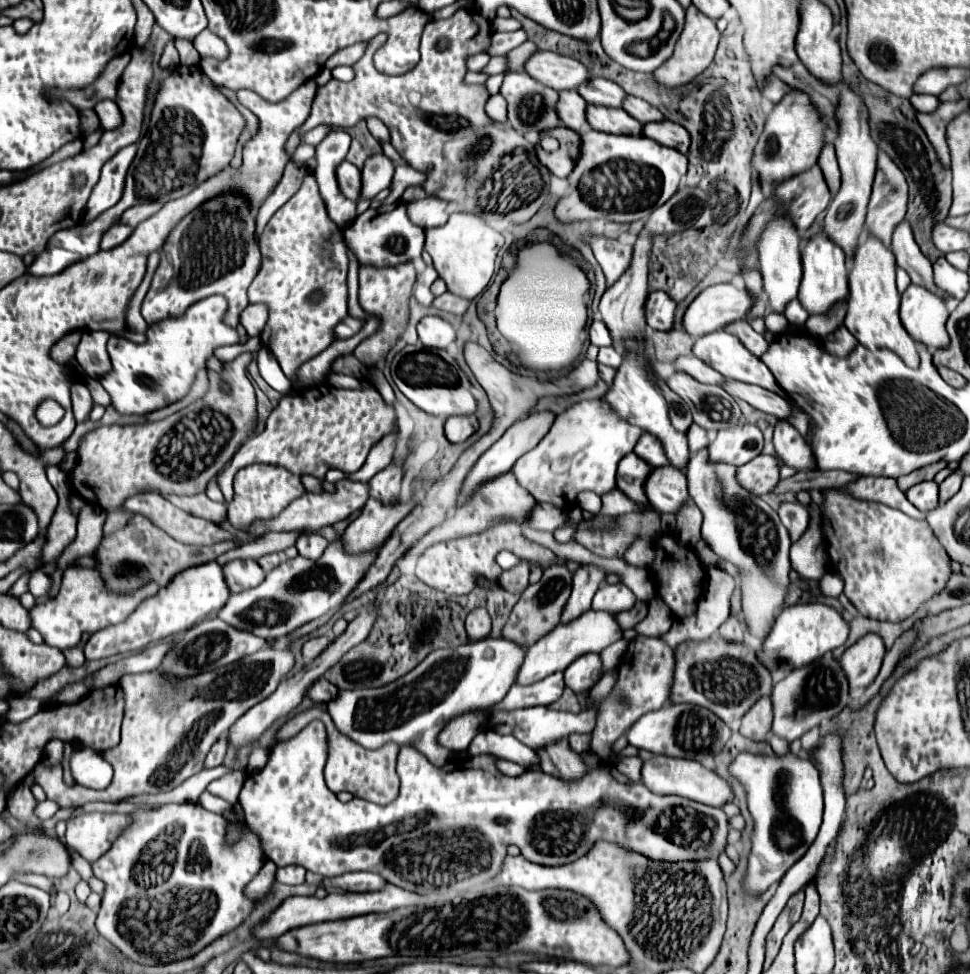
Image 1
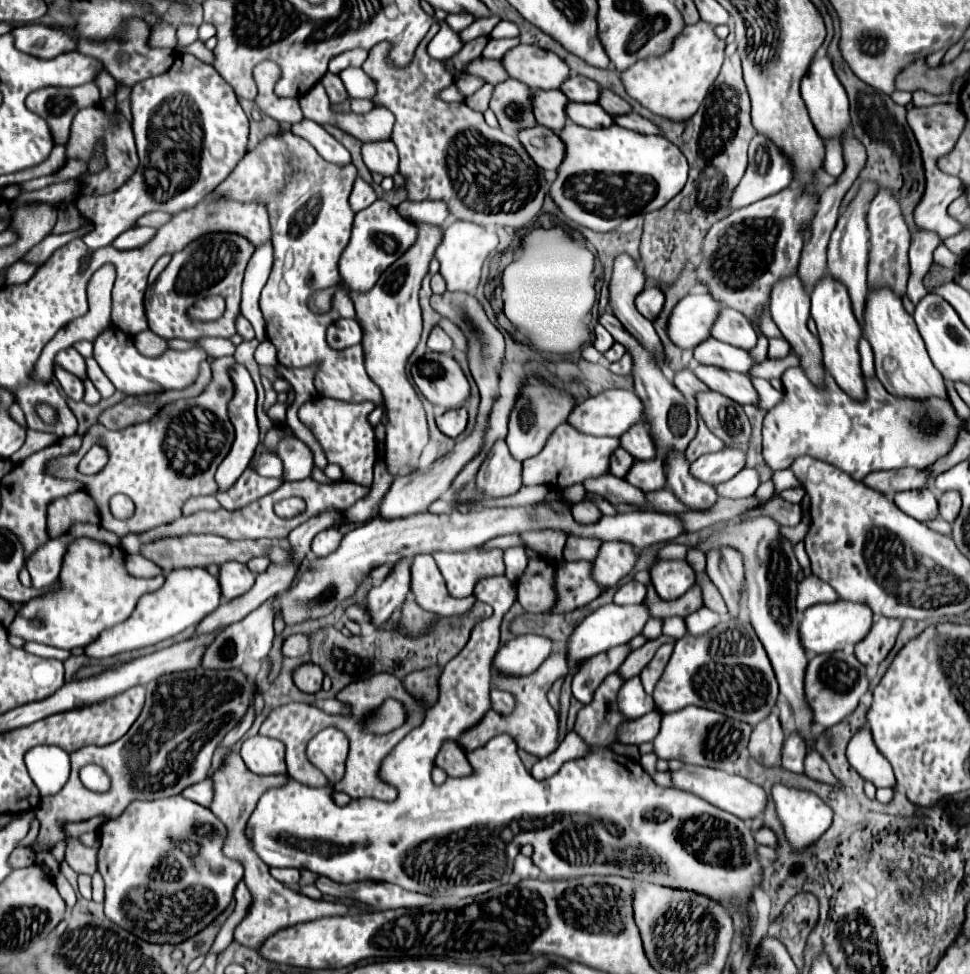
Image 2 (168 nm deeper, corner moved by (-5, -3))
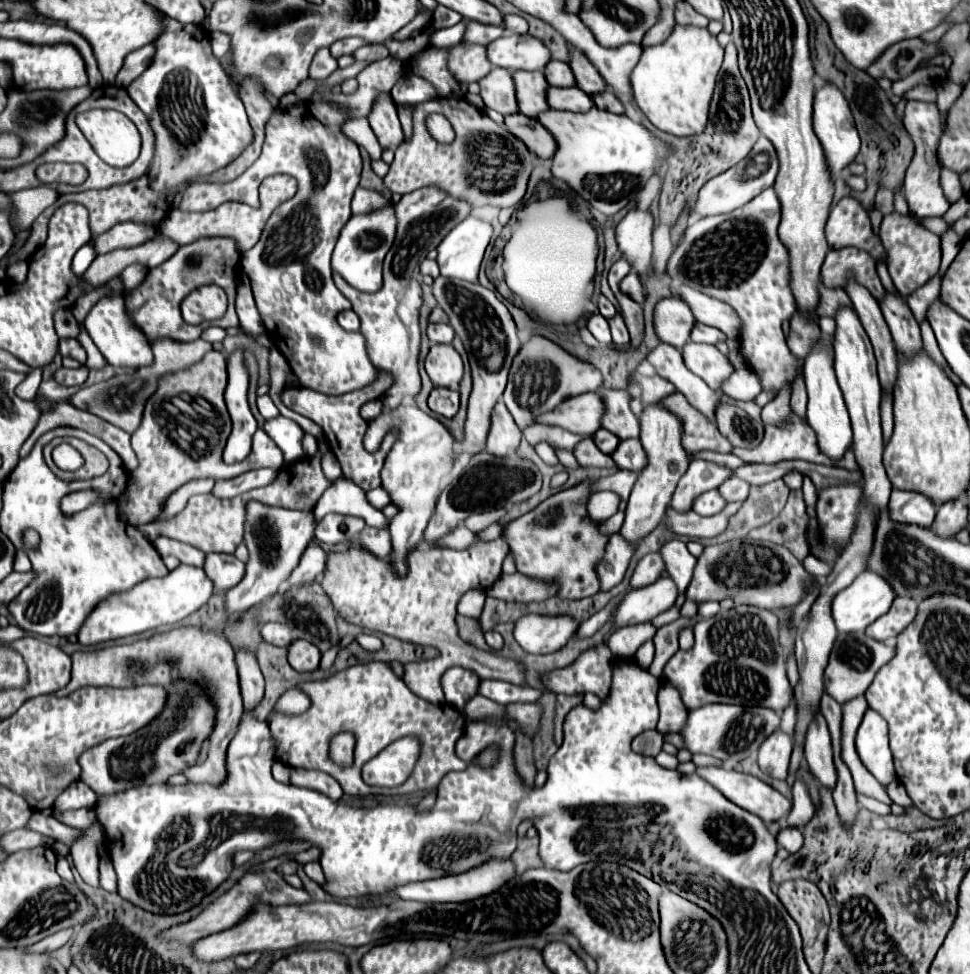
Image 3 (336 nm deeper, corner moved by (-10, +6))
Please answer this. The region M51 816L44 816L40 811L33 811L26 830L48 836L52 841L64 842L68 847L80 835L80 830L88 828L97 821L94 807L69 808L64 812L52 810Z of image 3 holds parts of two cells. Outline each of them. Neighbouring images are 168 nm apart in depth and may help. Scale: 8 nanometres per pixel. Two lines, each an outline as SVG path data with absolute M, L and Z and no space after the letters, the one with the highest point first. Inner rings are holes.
M94 807L90 808L69 808L64 812L58 812L55 809L52 810L51 816L56 818L57 821L66 824L70 828L77 828L84 830L88 828L94 822L97 821L96 813L94 812Z
M40 811L31 813L26 830L48 836L53 842L64 842L68 847L71 847L73 840L80 835L80 829L70 828L66 824L57 821L53 816L44 816Z

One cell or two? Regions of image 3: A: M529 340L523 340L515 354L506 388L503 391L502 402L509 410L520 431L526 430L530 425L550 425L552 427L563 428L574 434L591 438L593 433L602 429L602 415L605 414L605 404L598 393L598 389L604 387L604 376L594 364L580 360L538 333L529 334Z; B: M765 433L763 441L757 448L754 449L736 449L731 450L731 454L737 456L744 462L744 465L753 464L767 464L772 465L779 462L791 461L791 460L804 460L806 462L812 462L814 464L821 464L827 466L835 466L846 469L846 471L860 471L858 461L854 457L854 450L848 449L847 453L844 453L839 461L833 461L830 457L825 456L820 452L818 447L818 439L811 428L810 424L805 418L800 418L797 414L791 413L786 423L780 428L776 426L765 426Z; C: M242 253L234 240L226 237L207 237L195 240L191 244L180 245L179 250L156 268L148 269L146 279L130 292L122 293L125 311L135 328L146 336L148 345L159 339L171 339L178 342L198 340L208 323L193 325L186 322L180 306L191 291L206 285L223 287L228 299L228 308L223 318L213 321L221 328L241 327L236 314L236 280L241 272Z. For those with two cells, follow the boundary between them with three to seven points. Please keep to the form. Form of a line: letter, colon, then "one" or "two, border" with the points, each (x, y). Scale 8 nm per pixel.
A: two, border (597, 391), (591, 390), (567, 397), (553, 409), (540, 414), (534, 422)
B: one
C: one

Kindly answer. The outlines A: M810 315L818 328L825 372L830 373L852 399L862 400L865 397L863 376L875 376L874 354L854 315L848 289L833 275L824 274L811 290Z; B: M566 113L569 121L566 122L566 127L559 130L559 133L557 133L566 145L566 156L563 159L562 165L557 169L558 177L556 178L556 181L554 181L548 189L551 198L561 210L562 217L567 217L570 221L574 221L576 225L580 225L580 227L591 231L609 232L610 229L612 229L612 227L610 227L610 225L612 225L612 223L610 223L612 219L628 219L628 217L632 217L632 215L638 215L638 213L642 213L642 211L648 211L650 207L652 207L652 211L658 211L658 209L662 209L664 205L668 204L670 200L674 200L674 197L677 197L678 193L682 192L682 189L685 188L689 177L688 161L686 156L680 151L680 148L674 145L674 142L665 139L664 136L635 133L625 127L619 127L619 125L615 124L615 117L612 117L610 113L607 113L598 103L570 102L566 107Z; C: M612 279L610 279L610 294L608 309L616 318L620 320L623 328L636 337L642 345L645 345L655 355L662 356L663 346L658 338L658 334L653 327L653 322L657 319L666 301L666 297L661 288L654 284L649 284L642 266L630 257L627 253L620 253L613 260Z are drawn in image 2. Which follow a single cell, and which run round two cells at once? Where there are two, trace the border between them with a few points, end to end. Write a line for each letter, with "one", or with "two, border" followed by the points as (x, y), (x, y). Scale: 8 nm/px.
A: two, border (862, 335), (857, 340), (856, 348), (859, 355), (859, 366), (863, 375)
B: two, border (569, 120), (589, 128), (602, 128), (614, 125)
C: two, border (648, 283), (634, 298), (634, 303), (635, 308), (652, 322)

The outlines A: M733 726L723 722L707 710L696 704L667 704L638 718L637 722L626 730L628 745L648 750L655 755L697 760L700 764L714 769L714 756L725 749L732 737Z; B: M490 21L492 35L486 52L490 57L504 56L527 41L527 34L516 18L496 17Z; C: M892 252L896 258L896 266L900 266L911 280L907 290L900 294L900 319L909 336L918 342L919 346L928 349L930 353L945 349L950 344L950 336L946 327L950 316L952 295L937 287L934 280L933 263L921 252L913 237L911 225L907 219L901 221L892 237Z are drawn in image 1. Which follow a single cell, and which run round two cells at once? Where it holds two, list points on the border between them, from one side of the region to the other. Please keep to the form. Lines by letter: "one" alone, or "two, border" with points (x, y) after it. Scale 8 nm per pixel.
A: one
B: two, border (521, 29), (506, 31), (492, 31)
C: two, border (911, 283), (935, 293), (949, 304)

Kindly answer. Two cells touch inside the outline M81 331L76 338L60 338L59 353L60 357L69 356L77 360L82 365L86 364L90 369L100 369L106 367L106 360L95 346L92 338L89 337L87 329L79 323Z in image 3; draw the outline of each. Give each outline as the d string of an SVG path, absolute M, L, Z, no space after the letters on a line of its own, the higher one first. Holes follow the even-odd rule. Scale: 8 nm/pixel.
M79 323L79 327L81 331L79 331L79 335L76 337L76 339L85 350L87 356L87 367L90 369L100 369L106 367L106 360L103 354L101 354L99 348L95 346L92 338L89 337L85 326L82 323Z
M60 338L59 353L61 358L62 356L69 356L82 365L86 364L87 356L85 350L76 338Z

